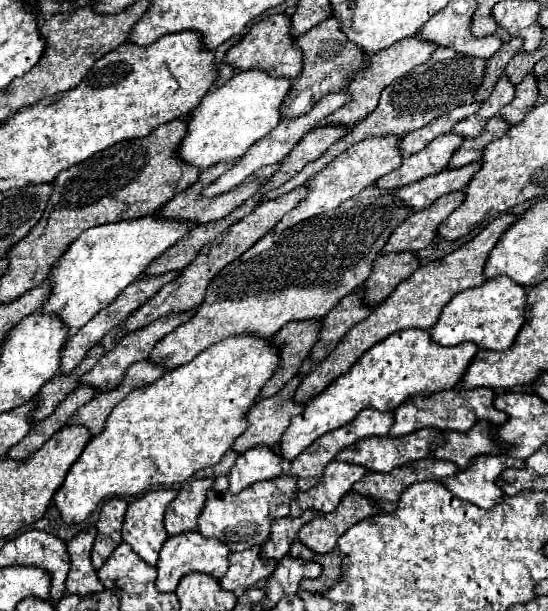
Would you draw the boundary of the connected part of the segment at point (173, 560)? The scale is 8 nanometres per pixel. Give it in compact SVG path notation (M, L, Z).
M184 532L184 534L178 534L178 536L170 536L164 544L162 544L162 550L160 550L160 558L158 558L158 578L156 578L156 588L160 592L174 592L180 578L190 574L190 572L204 572L204 574L210 574L214 578L220 578L224 576L224 572L228 570L228 546L220 544L218 540L210 540L210 538L204 538L200 532Z

